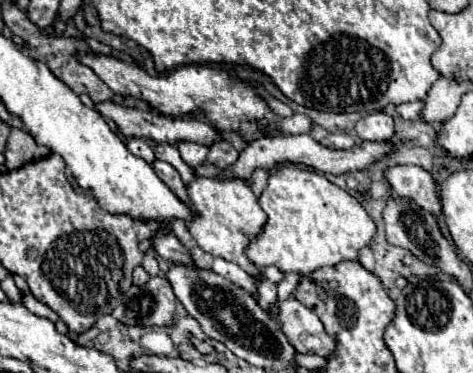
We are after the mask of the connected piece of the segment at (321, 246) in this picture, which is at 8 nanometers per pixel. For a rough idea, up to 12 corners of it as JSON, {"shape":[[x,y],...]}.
{"shape":[[295,166],[269,174],[259,268],[357,260],[375,234],[355,198]]}

